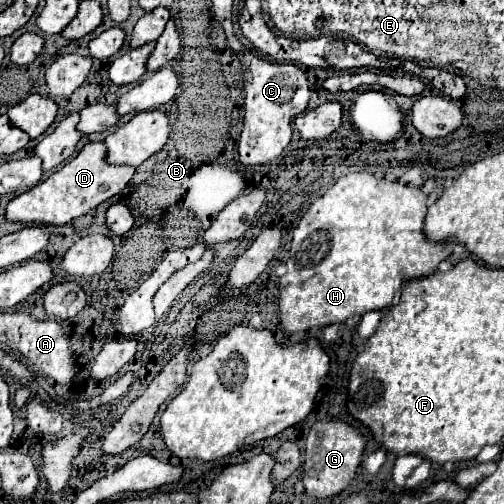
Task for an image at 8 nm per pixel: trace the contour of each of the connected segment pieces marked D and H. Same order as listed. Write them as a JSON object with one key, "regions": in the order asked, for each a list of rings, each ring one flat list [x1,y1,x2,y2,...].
{"regions":[[[86,143,78,157,68,161,62,169,52,173,48,179,34,185,24,195,12,199,8,203,6,219,18,221,18,223,32,223,32,225,64,225,80,215,86,215,90,209,98,207,100,203,108,201,110,197,118,195,132,175,136,173,136,167,128,165,110,165,106,163,106,147,104,143]],[[370,173,340,177,310,205,294,229,286,287,278,293,280,331,290,337,298,331,344,323,350,315,386,309,400,291,400,281,434,273,452,249,444,249,446,243,426,241,422,233,426,211,426,195,420,187,376,179]]]}

